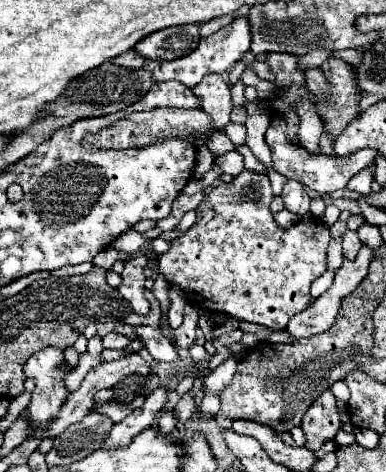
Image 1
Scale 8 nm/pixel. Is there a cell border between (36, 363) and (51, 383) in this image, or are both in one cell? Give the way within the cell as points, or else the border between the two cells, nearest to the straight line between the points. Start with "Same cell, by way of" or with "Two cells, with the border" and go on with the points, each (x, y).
Same cell, by way of (41, 374)

